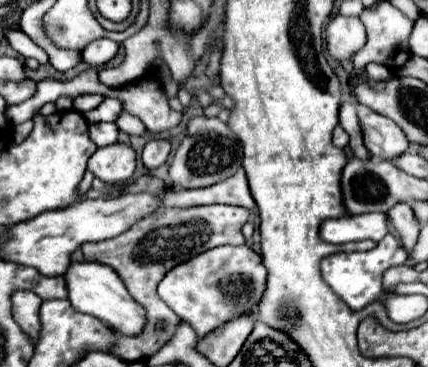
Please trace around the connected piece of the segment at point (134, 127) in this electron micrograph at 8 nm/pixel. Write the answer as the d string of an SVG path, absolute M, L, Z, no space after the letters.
M122 112L120 118L116 120L116 124L118 124L118 128L120 128L122 132L126 132L126 134L130 134L130 136L144 136L144 134L146 134L144 124L142 124L136 116L130 116L128 112Z

